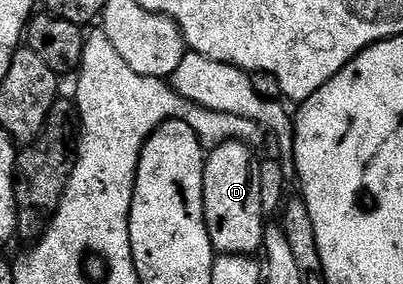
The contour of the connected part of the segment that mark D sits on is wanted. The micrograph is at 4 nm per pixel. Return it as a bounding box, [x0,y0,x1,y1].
[203,140,265,255]

